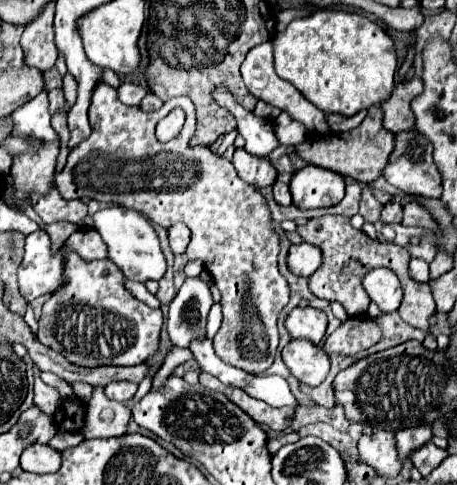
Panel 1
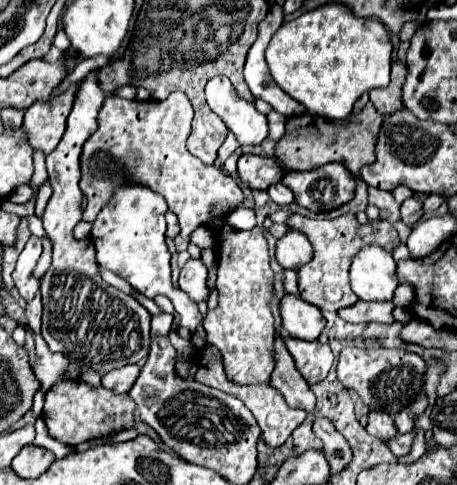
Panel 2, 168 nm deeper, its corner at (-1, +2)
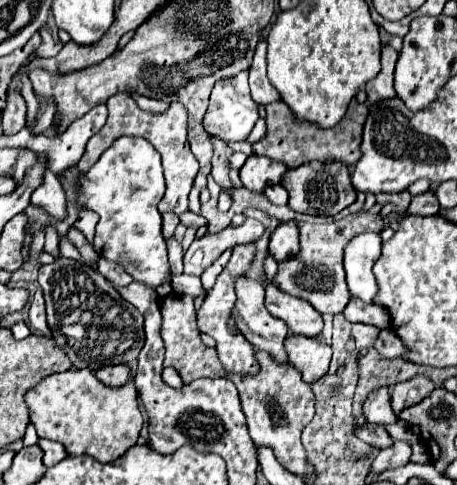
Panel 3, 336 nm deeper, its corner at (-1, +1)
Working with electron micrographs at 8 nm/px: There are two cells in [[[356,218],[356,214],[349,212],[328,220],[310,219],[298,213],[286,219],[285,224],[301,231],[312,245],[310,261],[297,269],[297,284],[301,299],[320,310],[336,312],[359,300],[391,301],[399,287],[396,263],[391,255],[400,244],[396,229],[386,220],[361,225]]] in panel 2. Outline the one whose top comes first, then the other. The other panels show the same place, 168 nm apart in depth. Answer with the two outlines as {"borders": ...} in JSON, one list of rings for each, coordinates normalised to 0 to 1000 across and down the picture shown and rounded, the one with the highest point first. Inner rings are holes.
{"borders":[[[[639,439],[624,462],[670,485],[683,505],[685,526],[670,546],[650,555],[650,586],[661,619],[689,629],[696,637],[735,643],[768,633],[783,612],[768,600],[764,555],[770,530],[799,505],[832,505],[847,520],[860,520],[875,503],[867,472],[845,454],[790,464],[779,454],[779,441],[757,439],[735,452],[678,452],[652,439]]],[[[799,505],[770,530],[764,555],[768,600],[783,619],[856,621],[873,592],[867,542],[832,505]]]]}

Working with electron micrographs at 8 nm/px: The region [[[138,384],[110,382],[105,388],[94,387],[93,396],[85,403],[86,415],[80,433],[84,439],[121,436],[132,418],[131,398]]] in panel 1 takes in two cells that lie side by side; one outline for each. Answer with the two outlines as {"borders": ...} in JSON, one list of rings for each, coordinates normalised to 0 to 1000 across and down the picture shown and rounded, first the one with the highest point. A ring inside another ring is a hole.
{"borders":[[[[241,788],[228,800],[228,814],[232,814],[232,823],[243,827],[282,835],[287,821],[300,808],[300,794],[282,788]]],[[[206,798],[204,816],[186,831],[188,856],[175,893],[184,905],[265,899],[289,862],[284,835],[232,823],[228,800]]]]}

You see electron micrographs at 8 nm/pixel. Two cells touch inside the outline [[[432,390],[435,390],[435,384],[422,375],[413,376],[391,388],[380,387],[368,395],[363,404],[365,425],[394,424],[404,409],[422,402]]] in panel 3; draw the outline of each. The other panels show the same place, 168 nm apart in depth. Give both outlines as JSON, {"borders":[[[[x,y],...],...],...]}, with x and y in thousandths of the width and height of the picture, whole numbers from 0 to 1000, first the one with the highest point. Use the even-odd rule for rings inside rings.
{"borders":[[[[904,775],[888,788],[875,788],[853,800],[856,806],[856,839],[864,858],[875,860],[884,843],[908,837],[923,829],[937,812],[952,804],[952,792],[932,775]]],[[[832,798],[829,804],[805,814],[794,833],[799,876],[849,878],[871,864],[856,839],[856,806],[851,798]]]]}

